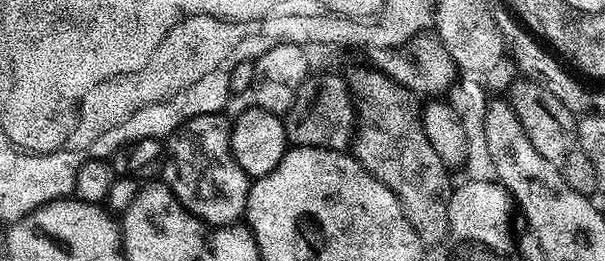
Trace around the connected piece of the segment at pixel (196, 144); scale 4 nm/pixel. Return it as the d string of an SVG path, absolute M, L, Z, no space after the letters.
M223 112L198 115L182 123L167 138L163 150L163 184L200 221L213 227L235 225L245 216L248 207L250 178L232 154L232 127Z

